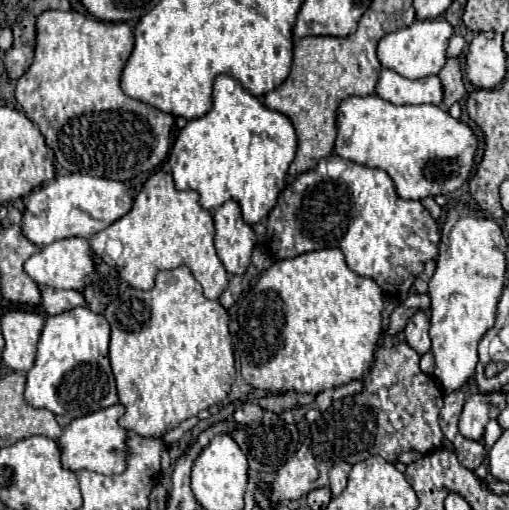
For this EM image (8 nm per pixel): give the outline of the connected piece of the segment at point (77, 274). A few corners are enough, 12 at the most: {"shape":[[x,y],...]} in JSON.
{"shape":[[86,238],[44,246],[24,264],[52,288],[82,290],[94,276]]}

